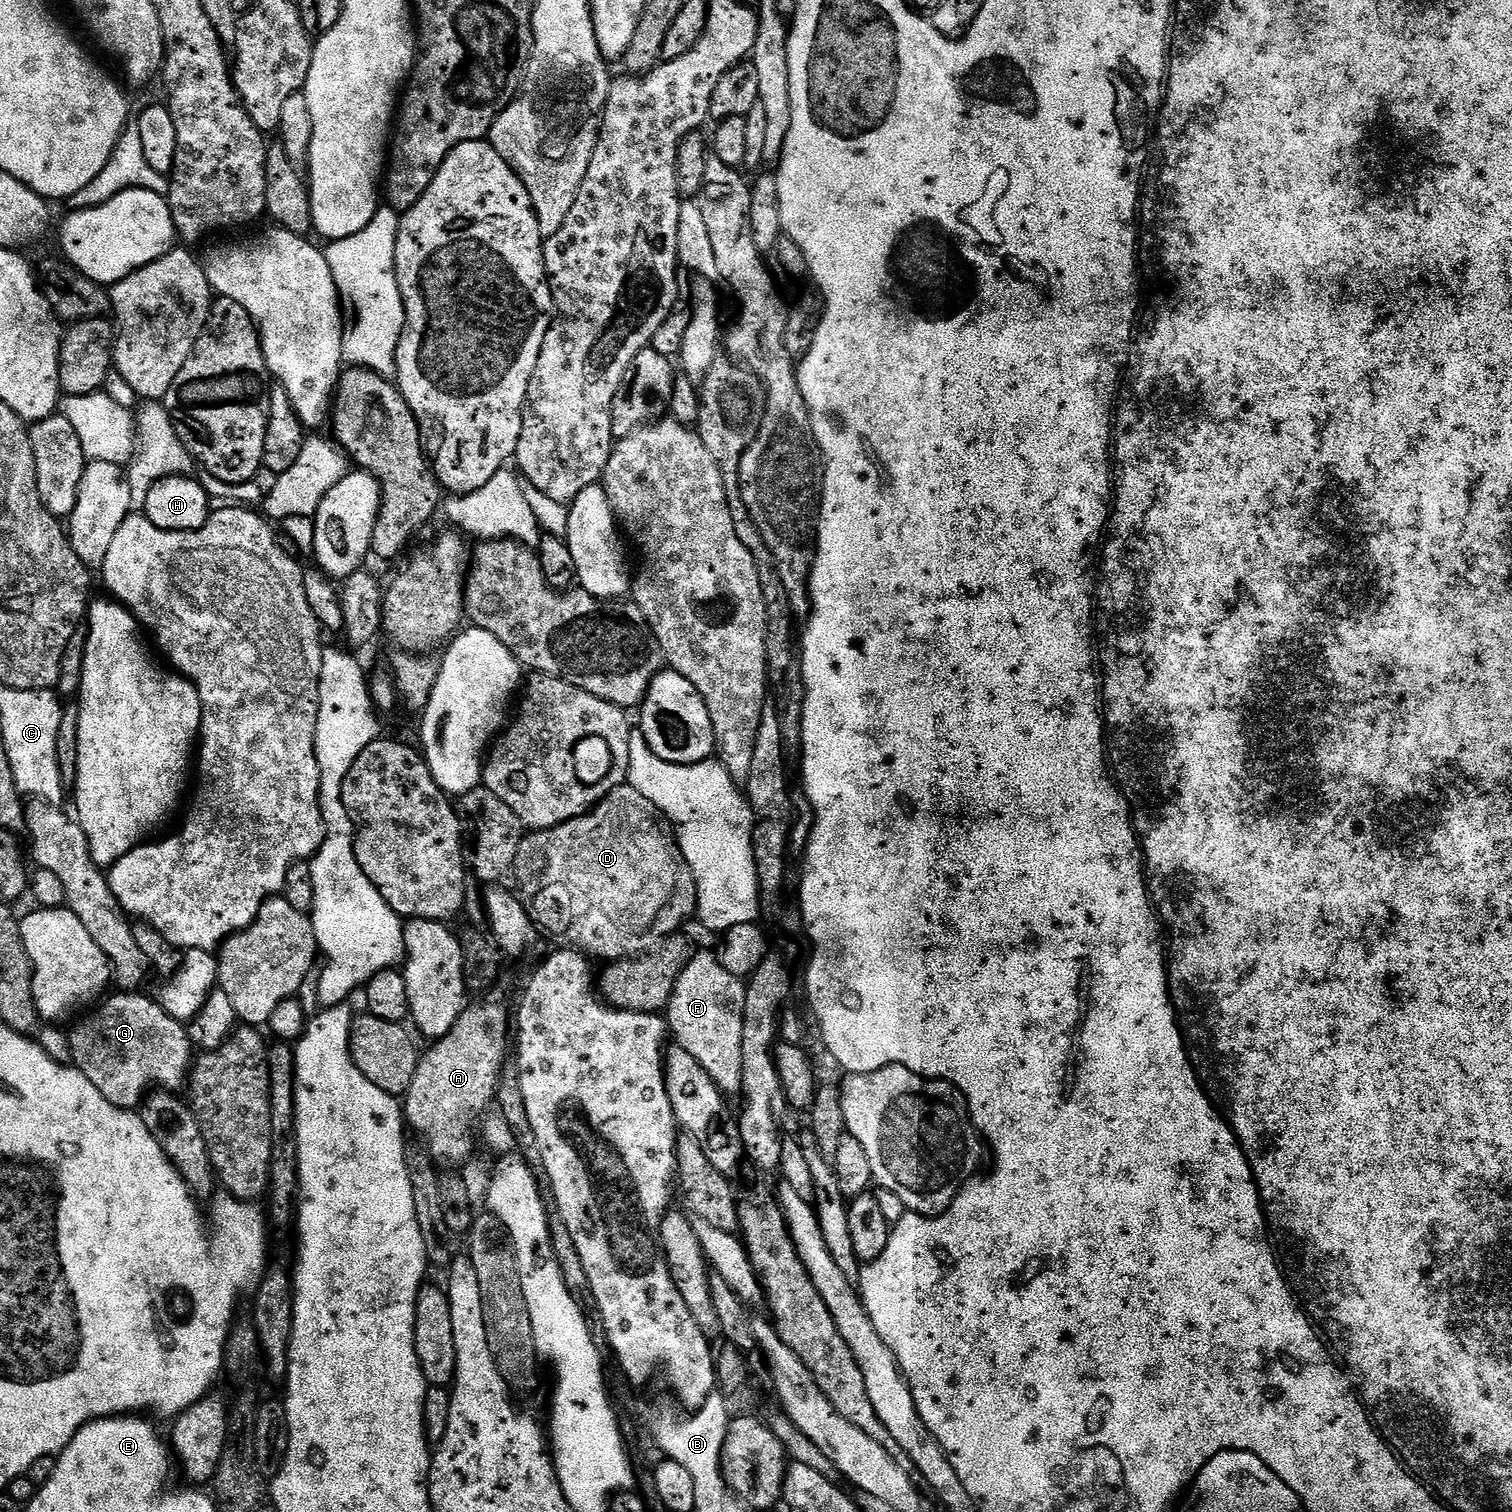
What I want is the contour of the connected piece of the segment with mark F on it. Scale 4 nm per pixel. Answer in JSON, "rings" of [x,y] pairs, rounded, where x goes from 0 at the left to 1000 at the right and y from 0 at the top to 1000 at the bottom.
{"rings":[[[471,628],[458,629],[454,642],[448,647],[440,667],[440,677],[446,690],[452,693],[470,710],[479,724],[489,722],[491,718],[491,671],[493,651],[480,642]]]}

